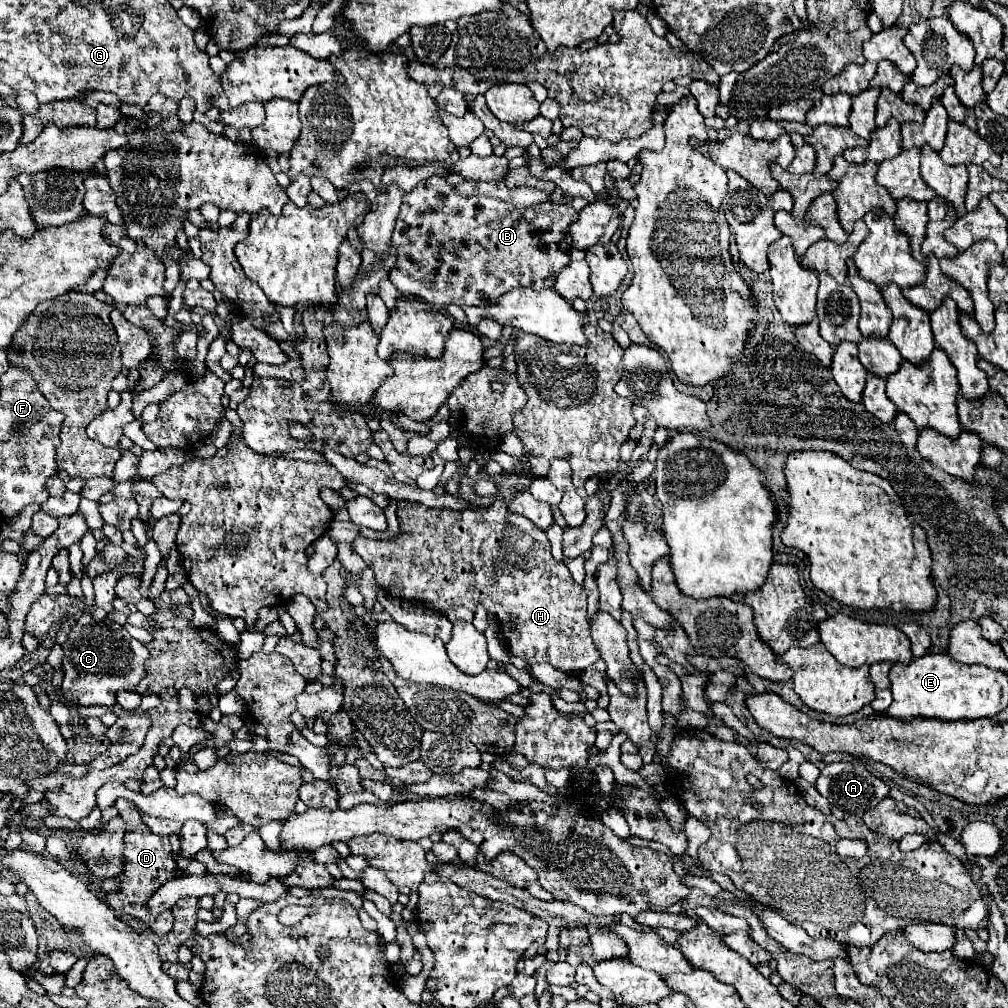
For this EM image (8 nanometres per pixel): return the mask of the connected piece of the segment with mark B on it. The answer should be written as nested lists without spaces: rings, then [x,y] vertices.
[[[430,177],[426,181],[420,181],[410,193],[406,193],[402,197],[402,209],[400,209],[400,215],[396,219],[396,227],[394,227],[394,233],[392,233],[392,245],[396,249],[396,265],[390,271],[390,281],[402,295],[414,295],[416,299],[422,299],[422,301],[426,301],[426,303],[430,303],[432,307],[438,307],[438,309],[442,309],[450,303],[488,307],[490,303],[496,303],[506,291],[510,291],[514,287],[534,287],[536,291],[540,291],[542,287],[552,287],[558,273],[570,263],[570,257],[568,257],[570,247],[562,249],[562,241],[566,241],[568,227],[574,221],[578,221],[578,213],[574,215],[574,209],[568,203],[540,203],[536,207],[514,207],[514,205],[504,203],[504,201],[494,199],[494,197],[484,197],[484,195],[464,197],[464,195],[458,195],[444,177]]]

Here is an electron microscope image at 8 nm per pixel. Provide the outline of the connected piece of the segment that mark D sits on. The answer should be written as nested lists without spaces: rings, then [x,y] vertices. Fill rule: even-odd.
[[[118,799],[116,807],[120,811],[120,817],[126,821],[126,851],[124,851],[124,873],[118,877],[120,883],[120,893],[108,893],[106,903],[108,907],[112,907],[116,911],[116,915],[130,915],[136,917],[140,921],[144,921],[154,933],[158,935],[166,935],[172,927],[172,913],[162,913],[158,917],[150,915],[146,907],[146,899],[152,895],[152,891],[156,891],[162,883],[170,881],[176,877],[176,861],[174,857],[170,857],[170,841],[168,837],[162,835],[154,835],[150,829],[146,829],[146,825],[140,819],[140,811],[134,807],[134,803],[126,801],[126,799]]]

